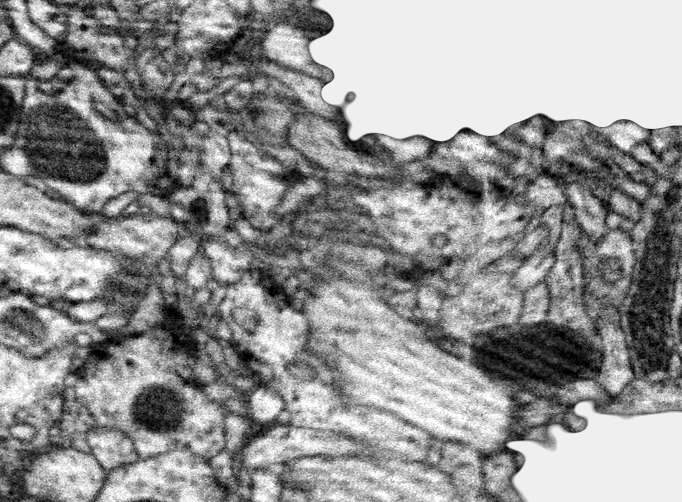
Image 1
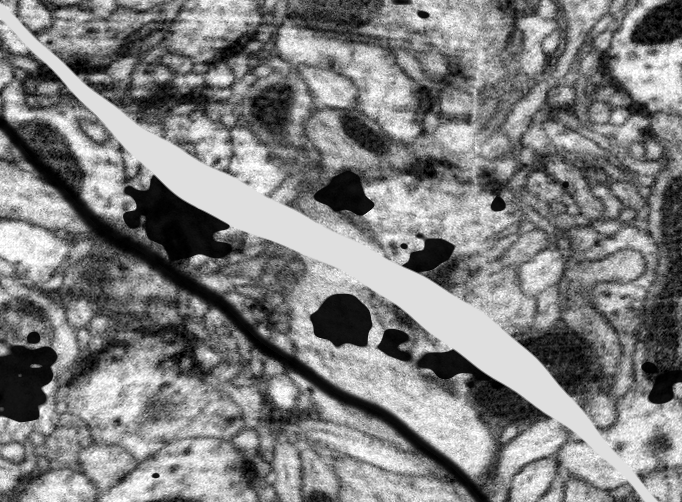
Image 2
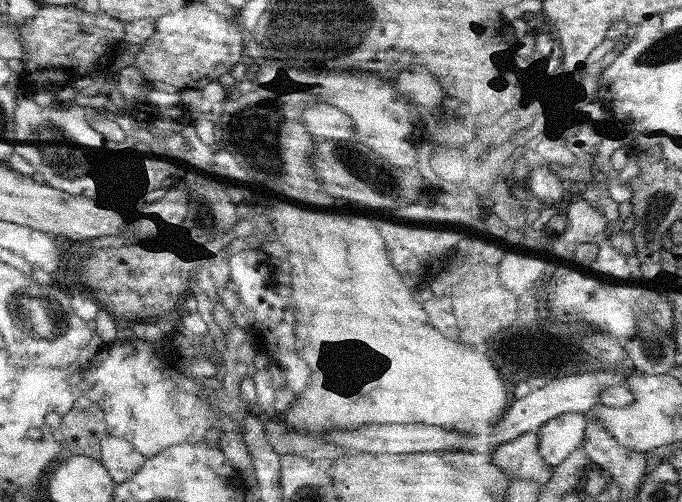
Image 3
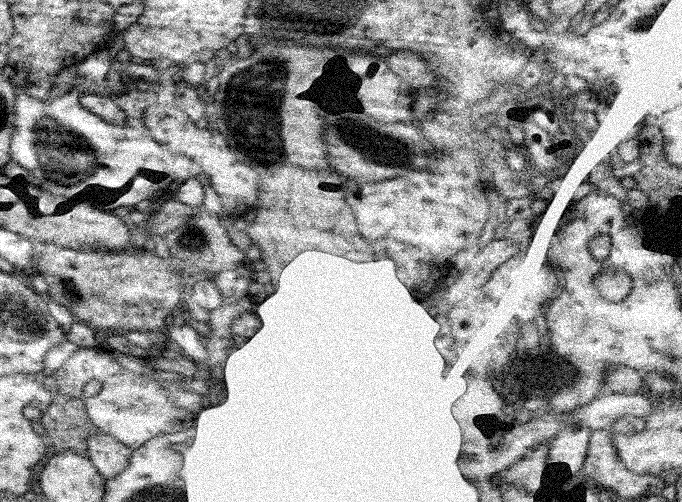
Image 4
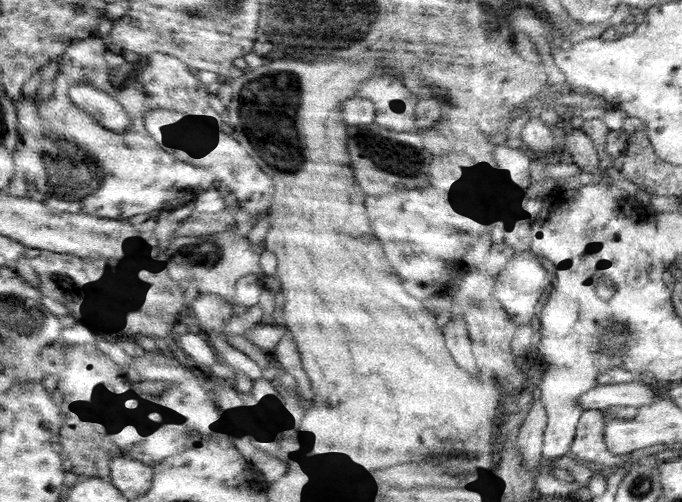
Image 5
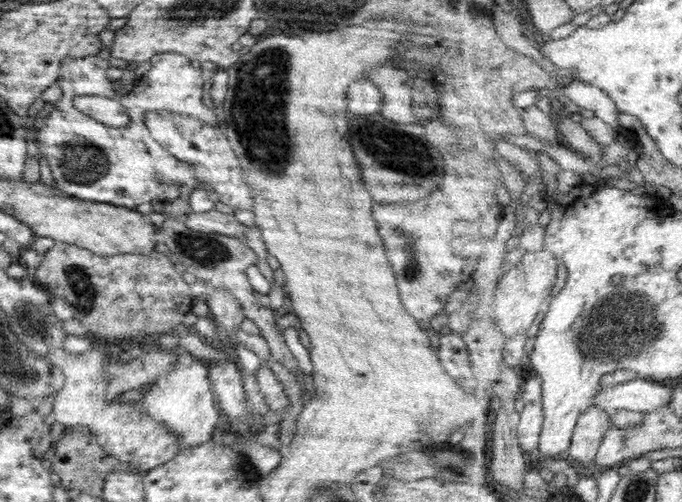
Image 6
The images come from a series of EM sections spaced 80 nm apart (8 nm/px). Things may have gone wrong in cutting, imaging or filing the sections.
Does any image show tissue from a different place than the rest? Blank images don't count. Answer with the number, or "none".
none

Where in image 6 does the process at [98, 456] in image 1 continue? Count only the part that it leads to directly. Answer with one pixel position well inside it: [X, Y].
[124, 491]

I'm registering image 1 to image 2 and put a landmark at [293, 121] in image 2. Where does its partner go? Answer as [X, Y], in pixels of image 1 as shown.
[285, 133]

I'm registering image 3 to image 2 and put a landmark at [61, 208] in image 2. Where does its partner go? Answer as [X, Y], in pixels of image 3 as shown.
[60, 211]

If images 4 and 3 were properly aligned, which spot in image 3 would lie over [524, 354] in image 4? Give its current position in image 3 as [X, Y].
[518, 334]

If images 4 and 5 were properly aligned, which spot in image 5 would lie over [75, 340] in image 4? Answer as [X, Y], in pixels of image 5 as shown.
[78, 337]

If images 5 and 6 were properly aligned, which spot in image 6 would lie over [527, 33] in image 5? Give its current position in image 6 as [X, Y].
[513, 19]

